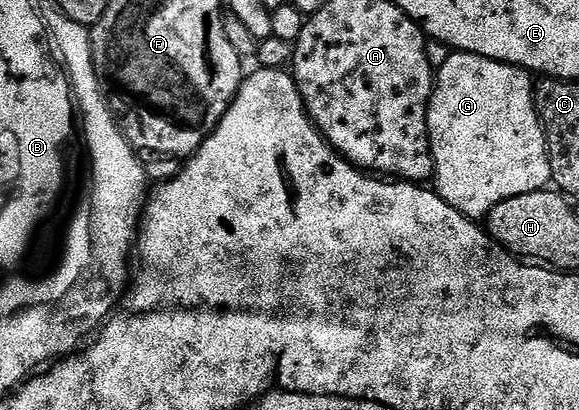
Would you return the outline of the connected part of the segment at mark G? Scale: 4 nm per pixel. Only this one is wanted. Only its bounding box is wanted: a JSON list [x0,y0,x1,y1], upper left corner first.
[428,51,551,222]

